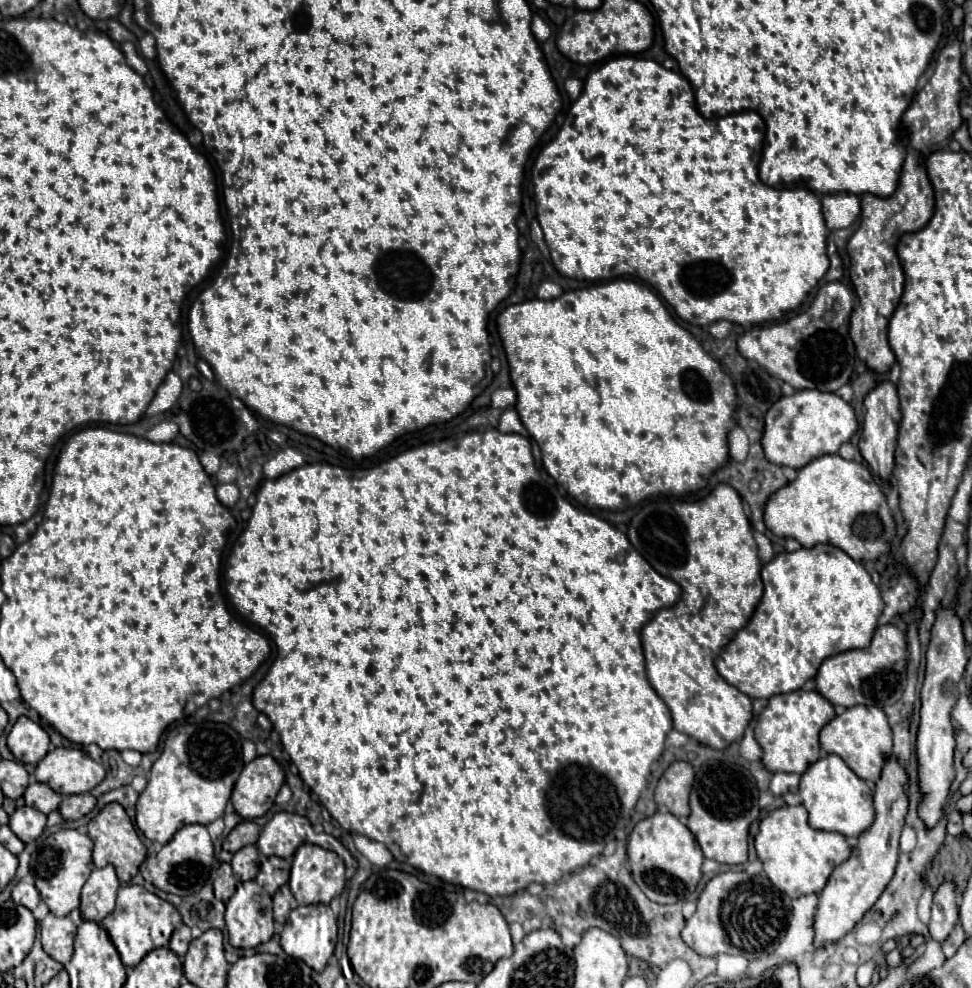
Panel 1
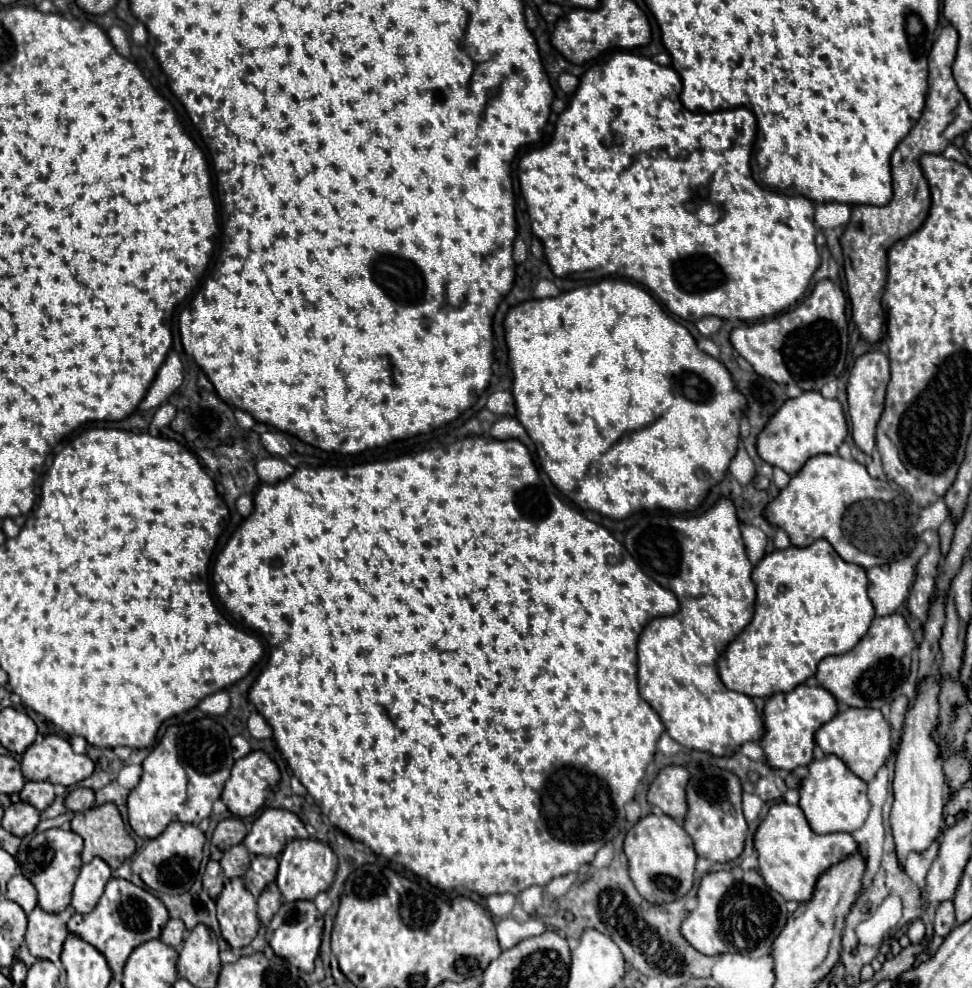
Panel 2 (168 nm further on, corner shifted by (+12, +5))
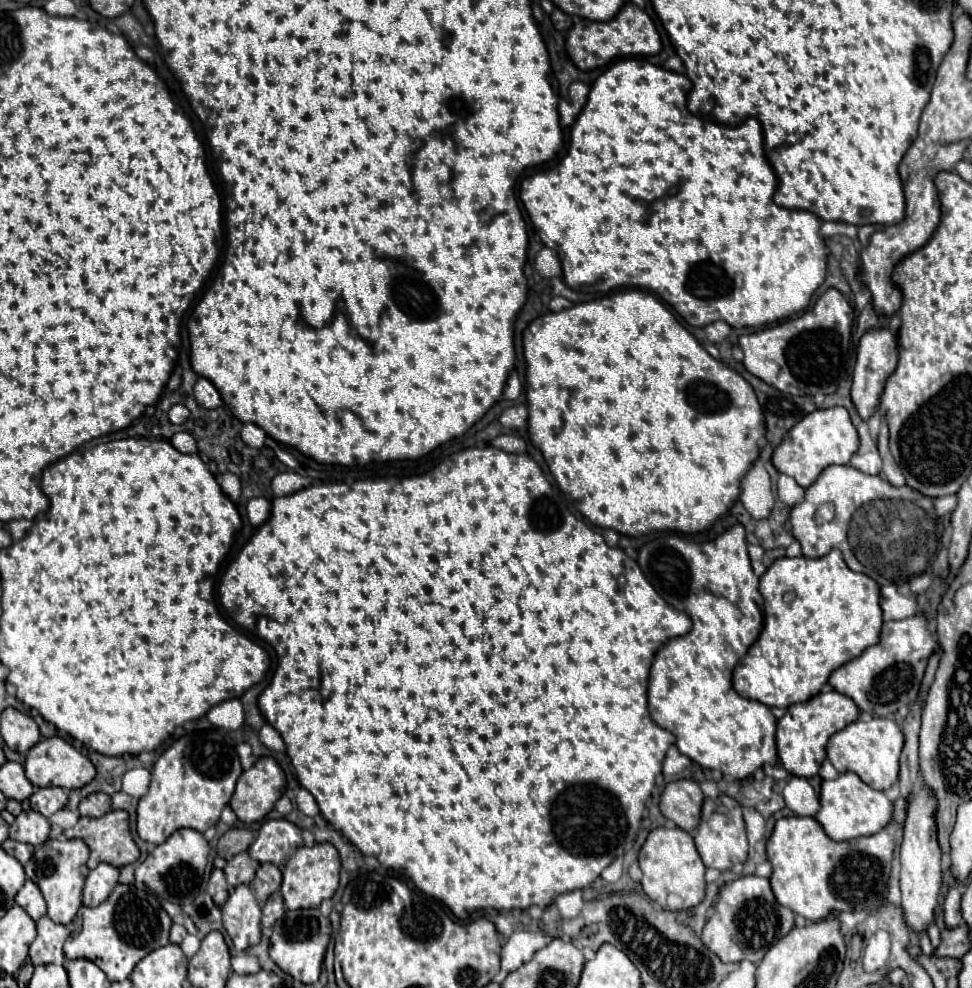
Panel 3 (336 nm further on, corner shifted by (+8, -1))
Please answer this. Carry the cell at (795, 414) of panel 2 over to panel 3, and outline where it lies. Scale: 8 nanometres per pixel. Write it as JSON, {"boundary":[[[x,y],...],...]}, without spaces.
{"boundary":[[[830,407],[830,409],[816,409],[804,415],[782,439],[782,443],[772,453],[774,467],[796,479],[800,487],[808,487],[816,481],[820,471],[828,465],[846,465],[850,457],[858,451],[858,433],[850,423],[850,415],[844,407]]]}

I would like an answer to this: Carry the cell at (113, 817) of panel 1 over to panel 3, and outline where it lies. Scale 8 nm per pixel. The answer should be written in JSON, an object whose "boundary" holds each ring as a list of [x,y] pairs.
{"boundary":[[[108,811],[106,815],[98,817],[98,819],[90,819],[90,817],[80,817],[78,823],[70,829],[64,831],[68,839],[82,839],[88,847],[90,847],[90,859],[88,859],[88,867],[94,869],[98,863],[110,863],[114,867],[124,867],[134,863],[140,857],[140,851],[130,835],[130,825],[128,825],[128,813],[126,811]]]}

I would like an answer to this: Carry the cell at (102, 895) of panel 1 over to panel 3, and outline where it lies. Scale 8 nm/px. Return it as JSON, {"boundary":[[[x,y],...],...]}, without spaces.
{"boundary":[[[100,863],[96,869],[92,869],[84,883],[84,905],[98,907],[104,903],[118,883],[118,873],[120,871],[108,863]]]}

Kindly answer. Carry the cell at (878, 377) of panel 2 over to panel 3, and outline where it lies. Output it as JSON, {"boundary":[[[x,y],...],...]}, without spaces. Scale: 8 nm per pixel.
{"boundary":[[[888,329],[880,331],[868,331],[862,335],[860,345],[858,345],[858,357],[856,357],[856,367],[854,367],[854,383],[852,383],[852,403],[858,411],[858,415],[868,421],[874,411],[878,409],[880,395],[884,391],[886,379],[894,373],[896,363],[898,363],[898,343],[896,337]]]}

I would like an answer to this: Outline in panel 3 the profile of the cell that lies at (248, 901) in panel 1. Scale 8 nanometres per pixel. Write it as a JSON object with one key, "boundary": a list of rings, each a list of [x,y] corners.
{"boundary":[[[238,885],[230,891],[222,907],[222,921],[238,951],[260,943],[260,917],[262,909],[248,885]]]}

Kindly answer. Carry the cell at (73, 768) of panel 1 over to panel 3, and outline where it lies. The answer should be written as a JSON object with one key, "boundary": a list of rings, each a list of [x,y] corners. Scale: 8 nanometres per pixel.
{"boundary":[[[50,737],[50,739],[42,739],[38,741],[26,757],[24,763],[26,769],[26,777],[30,779],[30,783],[34,787],[48,787],[48,785],[56,785],[62,789],[80,789],[86,783],[90,783],[96,777],[96,767],[92,765],[92,761],[82,755],[80,751],[76,751],[68,741],[60,739],[60,737]]]}

